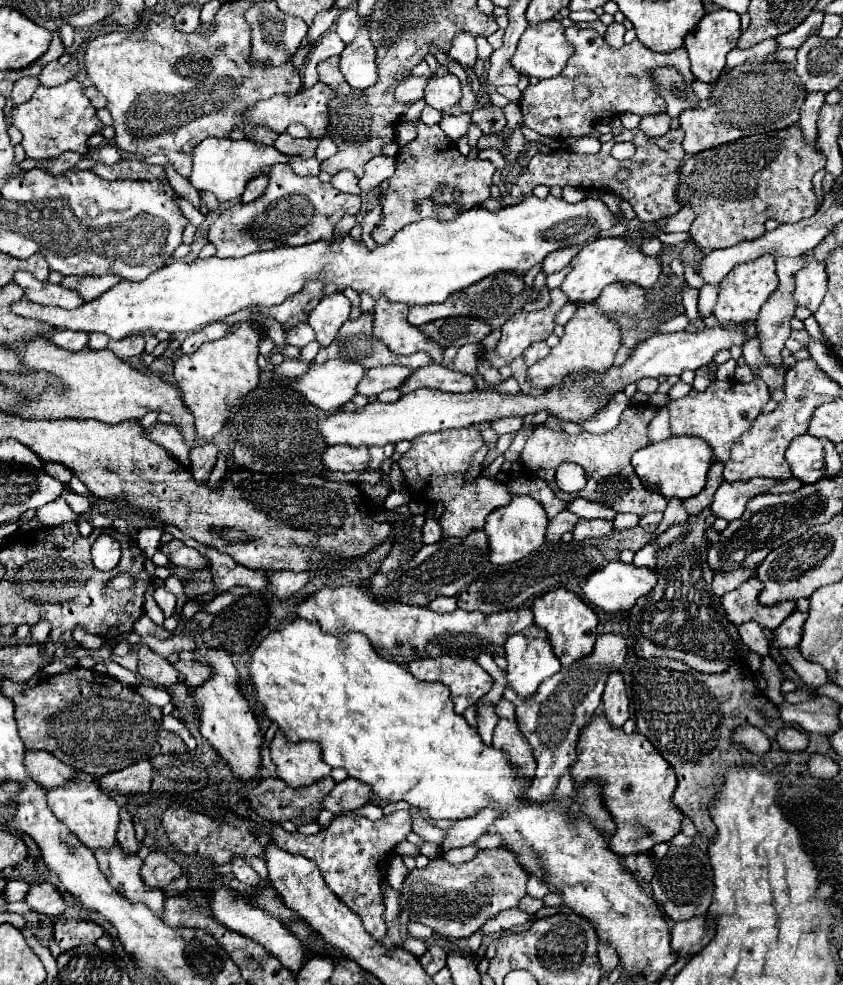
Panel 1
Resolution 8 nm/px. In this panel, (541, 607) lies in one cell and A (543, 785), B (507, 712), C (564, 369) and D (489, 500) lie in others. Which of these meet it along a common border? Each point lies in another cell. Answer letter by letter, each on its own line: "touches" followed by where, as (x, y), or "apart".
A: touches (584, 656)
B: apart
C: apart
D: apart

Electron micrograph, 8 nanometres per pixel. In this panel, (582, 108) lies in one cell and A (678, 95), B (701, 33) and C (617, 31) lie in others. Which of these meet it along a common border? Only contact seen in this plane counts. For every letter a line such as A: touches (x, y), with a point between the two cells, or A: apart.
A: touches (654, 84)
B: touches (689, 62)
C: touches (611, 45)

